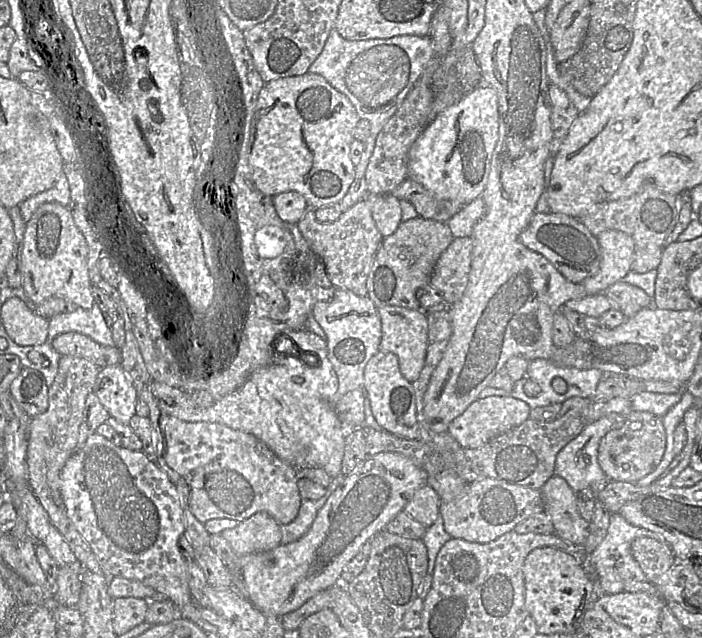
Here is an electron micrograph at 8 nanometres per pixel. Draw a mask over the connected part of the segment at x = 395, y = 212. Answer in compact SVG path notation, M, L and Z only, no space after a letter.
M392 194L371 195L372 217L383 237L393 234L402 222L400 199Z

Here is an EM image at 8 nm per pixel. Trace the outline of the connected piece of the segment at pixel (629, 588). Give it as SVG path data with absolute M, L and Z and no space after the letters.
M618 512L610 515L610 523L607 533L595 550L588 554L581 562L585 571L594 582L600 586L602 593L606 595L619 594L623 592L640 593L647 592L653 584L646 581L645 574L634 559L631 552L631 543L640 537L650 537L661 540L661 536L628 523Z

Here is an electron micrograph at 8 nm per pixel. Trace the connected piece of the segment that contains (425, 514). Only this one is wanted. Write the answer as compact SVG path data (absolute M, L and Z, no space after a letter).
M426 483L415 492L406 504L404 511L428 528L439 517L440 501L441 498L437 492Z

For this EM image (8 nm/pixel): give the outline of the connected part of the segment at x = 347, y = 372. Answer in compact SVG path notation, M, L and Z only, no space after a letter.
M336 288L330 300L318 302L314 305L312 316L325 333L327 358L338 378L336 402L346 393L362 389L365 366L380 351L382 331L378 307L367 296L358 296L349 290Z

